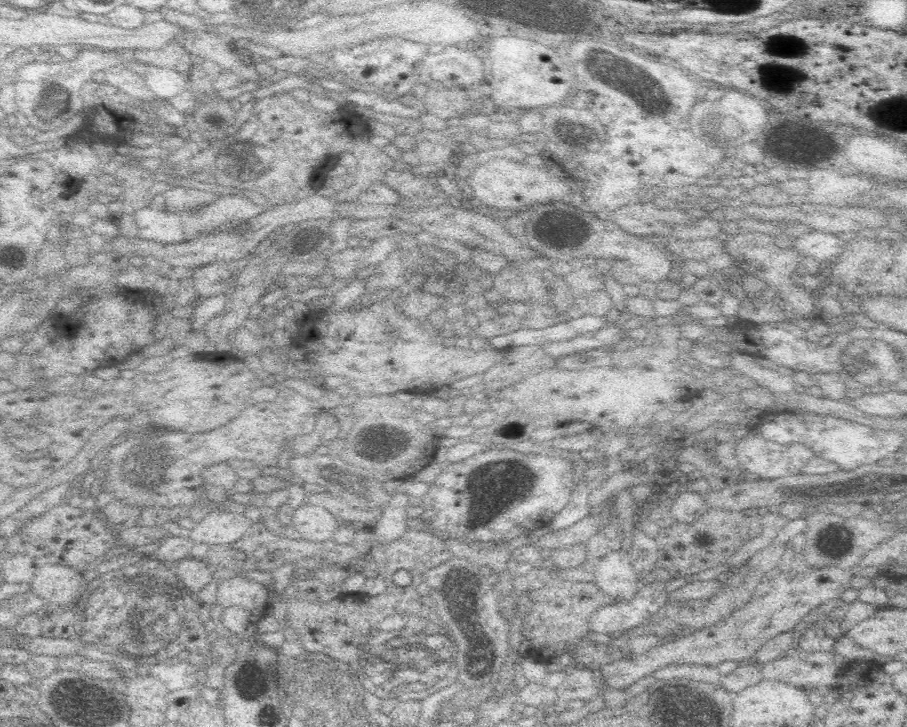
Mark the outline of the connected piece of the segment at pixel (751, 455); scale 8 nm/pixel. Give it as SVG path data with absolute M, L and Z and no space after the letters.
M742 438L736 444L736 460L748 470L765 479L784 477L790 458L784 446L762 440L762 442L746 442Z

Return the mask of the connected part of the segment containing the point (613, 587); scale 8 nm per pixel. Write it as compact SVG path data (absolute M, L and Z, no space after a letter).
M610 552L604 558L600 558L594 568L594 574L596 574L596 580L594 580L596 586L604 594L608 594L616 600L628 602L638 592L636 572L634 572L628 556L622 552Z

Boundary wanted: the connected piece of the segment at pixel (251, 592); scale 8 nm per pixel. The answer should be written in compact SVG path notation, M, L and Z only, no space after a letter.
M234 576L226 580L218 580L218 604L230 606L238 604L246 610L262 608L268 602L268 592L264 586L246 580L244 576Z

